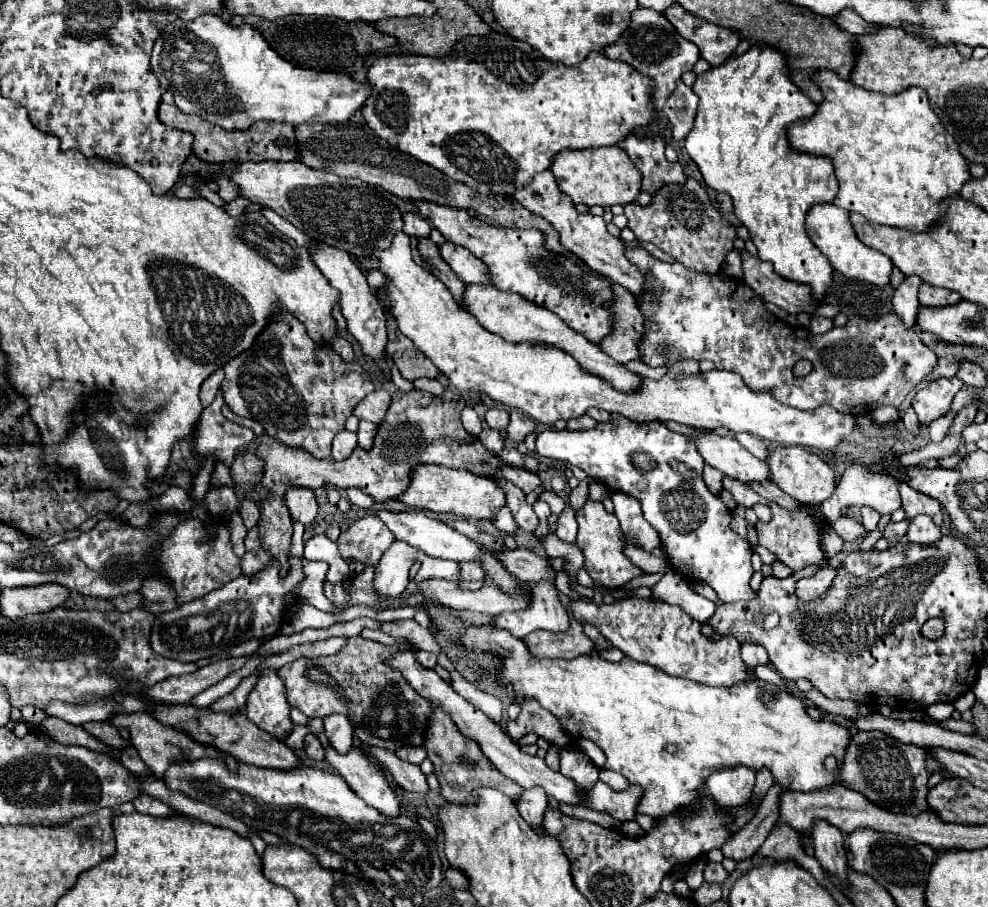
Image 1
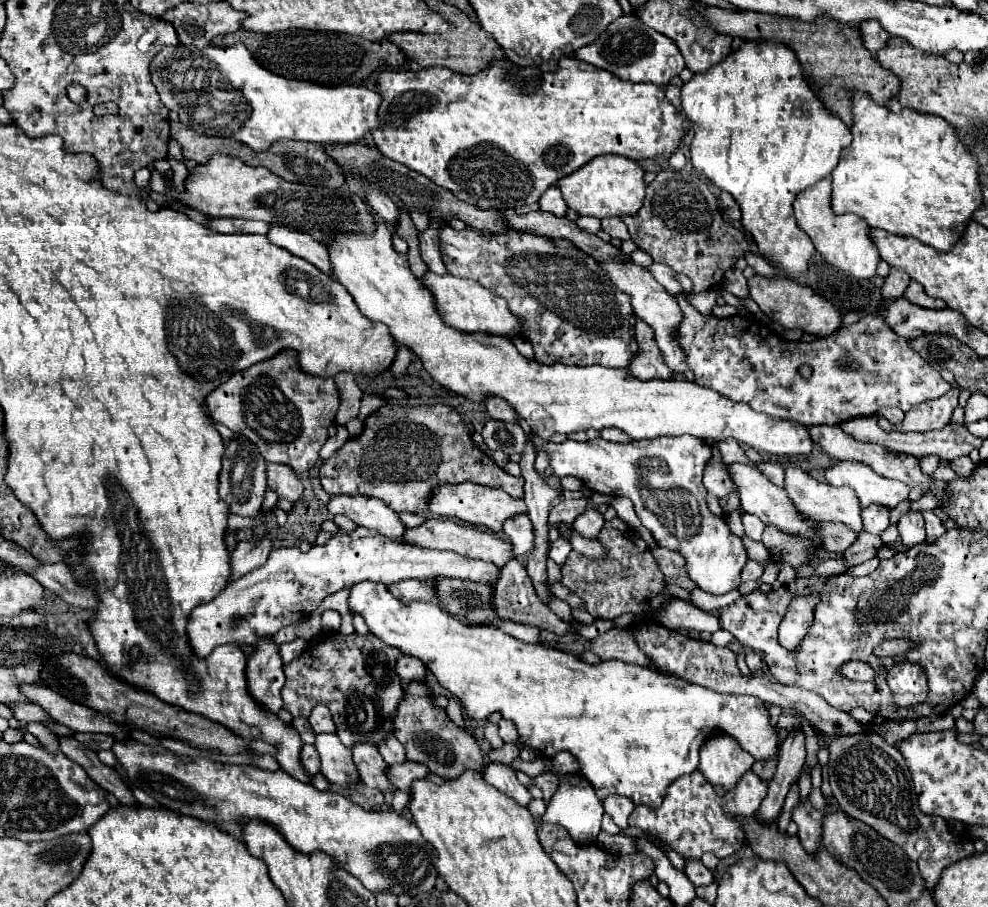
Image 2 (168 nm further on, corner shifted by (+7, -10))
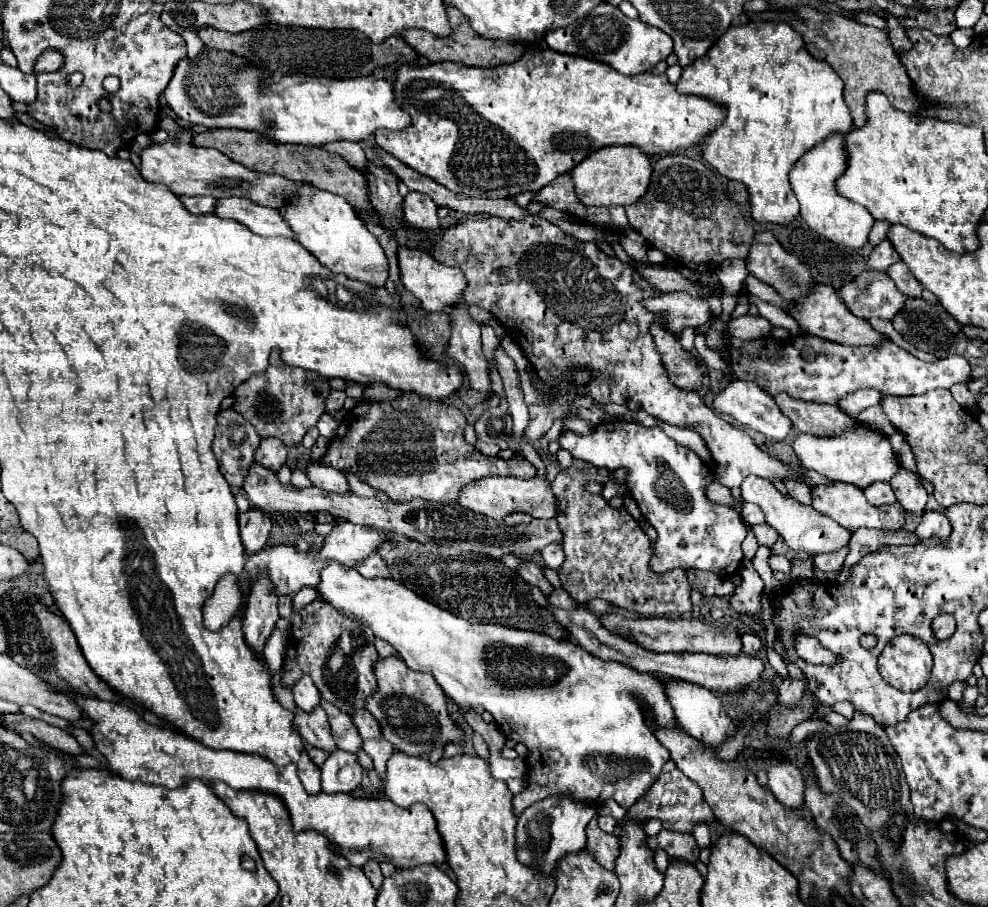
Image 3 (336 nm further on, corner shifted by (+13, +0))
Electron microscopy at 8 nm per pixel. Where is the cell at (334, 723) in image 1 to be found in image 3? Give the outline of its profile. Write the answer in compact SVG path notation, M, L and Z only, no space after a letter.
M304 675L294 683L292 695L294 695L296 705L304 711L312 711L312 707L320 705L320 693L316 691L316 685L312 683L310 675Z

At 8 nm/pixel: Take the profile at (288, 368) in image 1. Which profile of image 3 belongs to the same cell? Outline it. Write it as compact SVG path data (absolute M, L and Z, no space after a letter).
M278 351L270 355L270 367L264 375L254 375L246 383L242 383L234 395L238 401L234 403L234 409L244 415L254 427L260 437L278 437L284 441L286 447L298 445L306 431L314 427L320 419L320 415L326 411L326 397L330 393L328 379L318 377L316 373L288 367Z

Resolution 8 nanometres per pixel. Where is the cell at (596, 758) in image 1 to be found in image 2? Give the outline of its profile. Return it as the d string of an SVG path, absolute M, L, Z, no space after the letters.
M560 751L552 757L552 771L558 775L570 775L570 773L580 773L580 763L578 759L568 753L568 751Z

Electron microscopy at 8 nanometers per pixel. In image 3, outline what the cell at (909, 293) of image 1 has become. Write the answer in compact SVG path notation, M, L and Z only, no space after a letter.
M884 239L884 241L882 241L880 245L876 245L874 251L870 253L868 267L876 269L876 271L886 271L886 269L888 269L892 263L896 263L896 261L900 261L898 251L894 249L894 245L892 245L888 239Z

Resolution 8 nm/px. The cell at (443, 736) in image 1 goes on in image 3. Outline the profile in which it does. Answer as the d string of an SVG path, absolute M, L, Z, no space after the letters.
M396 655L388 659L376 659L374 675L378 687L372 695L366 697L366 709L376 717L384 739L388 739L394 749L406 755L420 755L420 745L446 745L452 741L462 741L464 733L450 719L446 709L446 695L440 691L432 675L412 671Z

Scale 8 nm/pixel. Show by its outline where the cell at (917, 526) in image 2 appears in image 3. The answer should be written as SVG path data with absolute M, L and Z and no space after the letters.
M898 467L896 475L890 481L894 495L898 503L908 511L908 513L922 513L928 501L928 493L922 487L922 477L916 471L910 471L906 467Z

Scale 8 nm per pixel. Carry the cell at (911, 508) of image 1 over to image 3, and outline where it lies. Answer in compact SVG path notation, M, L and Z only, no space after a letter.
M926 511L920 519L920 525L916 527L916 535L920 535L920 539L930 539L930 537L938 537L938 539L948 539L952 533L952 525L946 519L944 513L940 511Z

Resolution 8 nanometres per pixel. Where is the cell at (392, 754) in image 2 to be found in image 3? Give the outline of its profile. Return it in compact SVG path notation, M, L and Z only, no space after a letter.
M368 709L354 711L352 721L354 721L354 725L356 725L362 739L380 739L382 737L380 725L376 725L376 719L370 715Z

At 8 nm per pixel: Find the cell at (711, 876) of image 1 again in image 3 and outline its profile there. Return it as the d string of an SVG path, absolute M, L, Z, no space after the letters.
M662 829L656 837L650 837L648 845L654 851L664 849L670 857L678 857L692 863L698 859L698 853L700 853L700 847L696 845L692 833L678 833L668 829Z

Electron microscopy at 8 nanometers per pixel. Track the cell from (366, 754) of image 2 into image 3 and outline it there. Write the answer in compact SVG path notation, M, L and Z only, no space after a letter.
M324 699L320 701L320 707L328 715L328 723L330 723L336 747L342 749L342 751L348 751L348 753L356 753L362 747L362 739L360 739L360 735L354 727L350 715L342 713L338 707L334 707L332 703L328 703Z

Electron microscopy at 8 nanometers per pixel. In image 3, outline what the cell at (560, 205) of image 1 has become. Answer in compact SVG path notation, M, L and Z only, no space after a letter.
M662 293L660 297L646 299L644 307L650 311L666 311L666 329L678 337L684 327L694 329L706 325L714 317L708 303L702 299L692 299L692 295L684 293Z

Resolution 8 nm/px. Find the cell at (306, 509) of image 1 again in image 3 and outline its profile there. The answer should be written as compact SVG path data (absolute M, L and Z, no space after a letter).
M264 437L256 449L256 463L278 471L286 463L286 445L276 437Z

